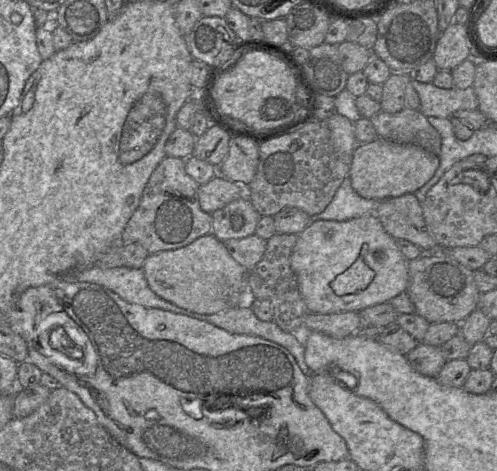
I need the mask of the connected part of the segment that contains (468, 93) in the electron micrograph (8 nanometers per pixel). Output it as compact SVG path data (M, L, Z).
M412 80L420 98L419 111L426 117L448 118L458 110L478 109L478 99L473 87L442 89L431 83Z

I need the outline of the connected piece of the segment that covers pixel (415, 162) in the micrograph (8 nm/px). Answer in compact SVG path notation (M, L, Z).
M377 137L368 143L357 143L352 154L348 177L355 192L365 199L381 201L412 194L434 175L439 156L414 144L403 144Z

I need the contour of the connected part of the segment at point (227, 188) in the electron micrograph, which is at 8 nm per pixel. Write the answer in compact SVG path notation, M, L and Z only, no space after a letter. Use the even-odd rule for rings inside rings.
M217 174L208 183L199 186L198 197L202 211L212 214L230 202L245 195L245 188Z

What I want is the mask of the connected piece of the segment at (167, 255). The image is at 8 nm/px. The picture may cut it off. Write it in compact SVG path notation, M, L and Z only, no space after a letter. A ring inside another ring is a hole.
M212 233L201 236L184 247L149 254L142 269L150 289L156 295L180 308L198 314L216 314L230 308L232 294L235 294L235 297L241 294L244 296L243 305L238 307L250 307L254 300L248 290L249 270L236 262L228 253L224 243Z

